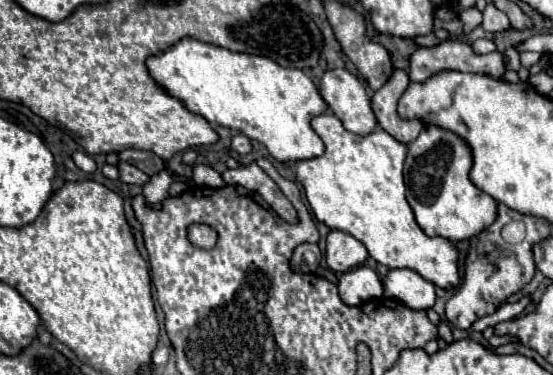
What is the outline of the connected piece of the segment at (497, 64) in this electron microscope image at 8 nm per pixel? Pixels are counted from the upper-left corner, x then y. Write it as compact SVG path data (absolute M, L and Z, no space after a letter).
M448 39L436 47L422 47L410 57L410 81L426 81L432 75L454 69L464 73L492 75L494 79L506 81L504 77L504 59L498 51L488 55L476 55L472 47L458 39Z

